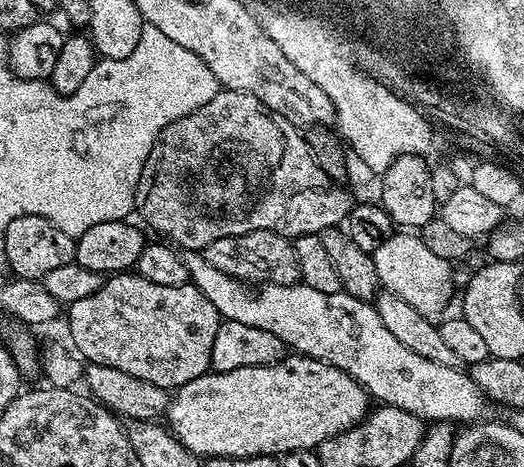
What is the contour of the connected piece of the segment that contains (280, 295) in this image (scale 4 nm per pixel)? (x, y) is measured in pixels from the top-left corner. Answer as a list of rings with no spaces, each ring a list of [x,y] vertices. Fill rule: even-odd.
[[[189,250],[183,254],[183,263],[187,269],[187,276],[190,285],[196,286],[201,292],[201,296],[205,296],[205,300],[209,300],[209,304],[213,304],[213,308],[217,308],[220,319],[228,322],[236,322],[237,324],[249,324],[249,328],[261,328],[265,332],[273,332],[273,336],[280,338],[284,347],[290,348],[296,354],[306,354],[309,358],[316,358],[322,362],[328,362],[331,366],[341,368],[341,372],[345,372],[349,376],[353,376],[353,380],[357,380],[363,385],[364,390],[376,403],[385,406],[396,406],[405,412],[409,412],[413,416],[423,419],[424,423],[434,424],[437,422],[449,422],[452,424],[474,424],[484,417],[483,414],[489,407],[489,399],[477,388],[477,384],[473,384],[470,373],[466,369],[459,366],[446,366],[445,364],[433,364],[433,360],[425,360],[425,356],[417,356],[417,352],[409,352],[409,348],[405,348],[405,344],[401,344],[401,340],[397,340],[397,336],[393,336],[393,332],[389,332],[389,328],[385,328],[385,324],[381,324],[381,316],[375,311],[374,305],[370,301],[362,298],[354,298],[345,293],[330,294],[329,292],[317,292],[317,288],[309,288],[302,284],[294,286],[272,286],[270,284],[260,285],[258,288],[249,288],[248,283],[243,282],[240,278],[229,276],[225,272],[221,272],[217,268],[213,268],[213,264],[209,264],[209,260],[205,260],[205,256],[198,250]]]

